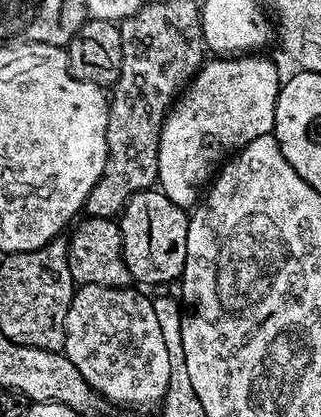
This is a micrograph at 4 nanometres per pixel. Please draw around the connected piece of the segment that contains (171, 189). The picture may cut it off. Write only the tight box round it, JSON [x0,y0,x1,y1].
[157,53,281,209]

